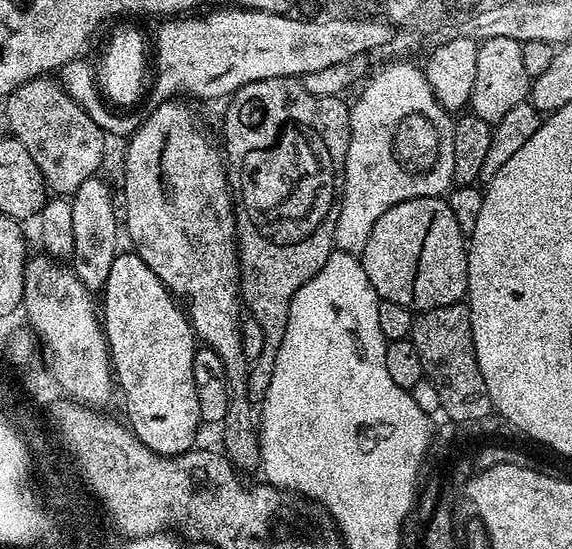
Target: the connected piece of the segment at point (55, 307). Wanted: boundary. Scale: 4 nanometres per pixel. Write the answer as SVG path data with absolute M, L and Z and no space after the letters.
M34 254L31 258L28 258L27 261L26 275L23 277L23 303L21 306L22 312L27 317L33 319L33 323L35 323L35 325L37 325L37 329L41 331L41 337L45 337L45 341L47 341L47 345L49 345L49 347L47 347L47 357L49 357L49 361L51 361L51 367L53 367L53 371L55 371L57 379L63 383L63 387L65 387L65 389L69 389L69 391L71 391L70 400L92 408L104 408L103 405L110 401L113 391L115 392L115 380L114 370L111 364L110 349L107 343L107 336L101 324L96 302L95 305L93 303L94 296L92 295L92 292L90 292L88 288L86 288L86 286L82 283L82 281L80 281L80 279L76 276L72 268L69 268L68 266L61 267L56 264L58 263L56 260L50 259L46 254L40 254L41 255L37 256Z

